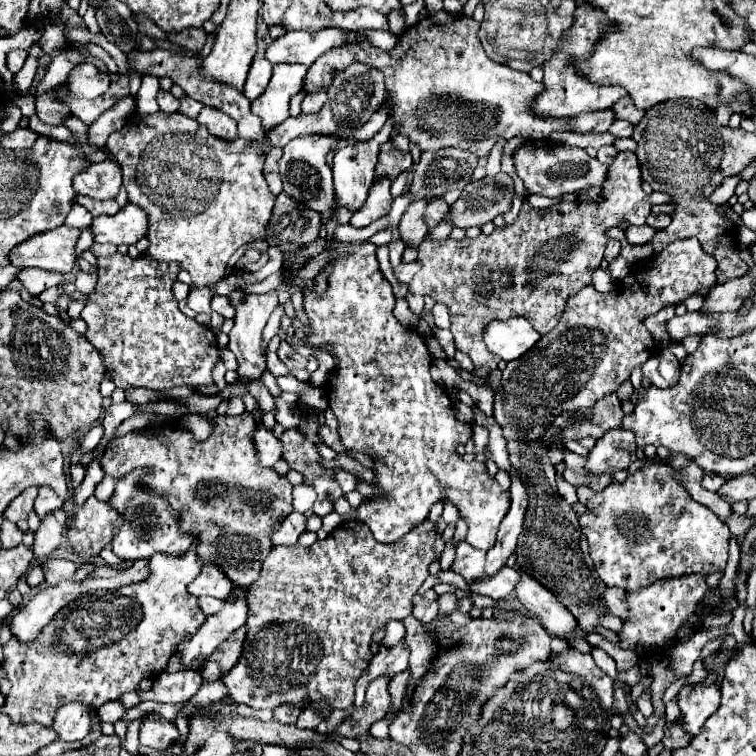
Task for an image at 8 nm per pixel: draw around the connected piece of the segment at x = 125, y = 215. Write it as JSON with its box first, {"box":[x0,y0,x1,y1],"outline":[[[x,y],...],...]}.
{"box":[92,201,148,245],"outline":[[[128,201],[116,215],[94,217],[92,233],[96,243],[134,245],[148,233],[148,217],[138,205]]]}

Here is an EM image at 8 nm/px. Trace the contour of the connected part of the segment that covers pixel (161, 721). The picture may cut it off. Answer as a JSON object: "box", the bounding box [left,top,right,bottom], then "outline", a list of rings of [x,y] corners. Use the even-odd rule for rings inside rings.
{"box":[140,713,178,749],"outline":[[[148,713],[140,725],[140,743],[144,747],[166,749],[178,735],[178,727],[158,713]]]}

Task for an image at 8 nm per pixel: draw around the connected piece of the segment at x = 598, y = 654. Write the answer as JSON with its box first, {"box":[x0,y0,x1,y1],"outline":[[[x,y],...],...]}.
{"box":[591,645,617,680],"outline":[[[592,645],[591,655],[595,663],[613,680],[617,677],[616,662],[600,647]]]}

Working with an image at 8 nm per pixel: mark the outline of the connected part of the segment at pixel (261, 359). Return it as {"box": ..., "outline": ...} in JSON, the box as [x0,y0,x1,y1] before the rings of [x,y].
{"box":[228,291,278,381],"outline":[[[274,291],[264,293],[264,295],[248,295],[238,307],[234,315],[234,329],[228,333],[230,343],[228,349],[236,355],[238,359],[238,377],[246,381],[262,381],[262,373],[266,371],[266,351],[264,351],[264,341],[262,341],[262,329],[272,315],[272,311],[278,305],[278,295]]]}

